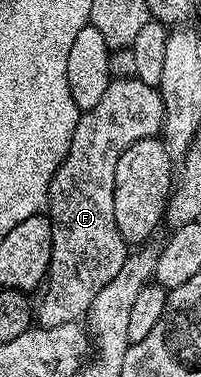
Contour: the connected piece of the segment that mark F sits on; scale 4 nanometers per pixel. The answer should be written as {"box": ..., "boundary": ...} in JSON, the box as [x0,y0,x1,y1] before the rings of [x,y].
{"box":[37,76,163,328],"boundary":[[[136,76],[115,77],[105,95],[92,109],[80,112],[79,122],[73,131],[69,151],[57,167],[47,192],[47,203],[51,219],[51,262],[47,268],[43,302],[37,305],[37,321],[42,328],[57,327],[61,323],[86,318],[97,291],[121,271],[129,246],[121,231],[117,231],[117,219],[113,215],[113,187],[117,175],[117,159],[137,139],[159,137],[163,127],[163,100],[158,88],[147,85]]]}

